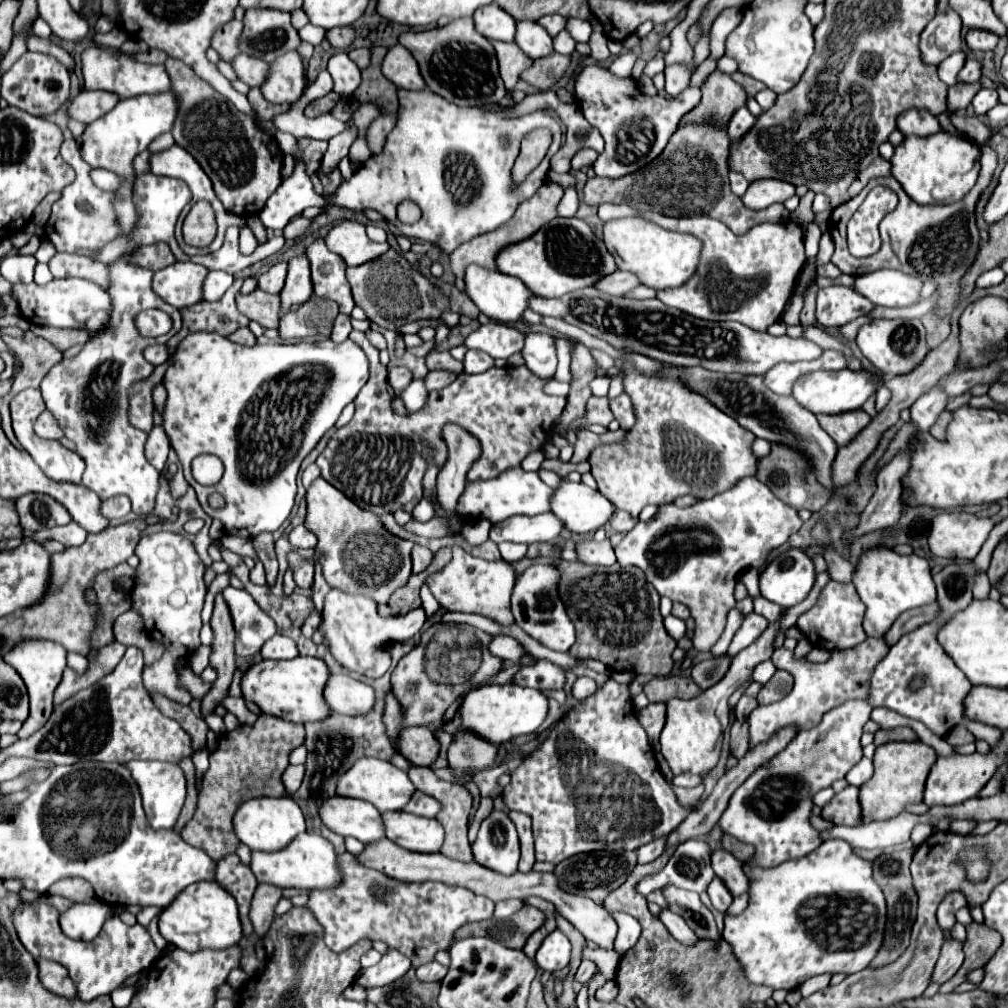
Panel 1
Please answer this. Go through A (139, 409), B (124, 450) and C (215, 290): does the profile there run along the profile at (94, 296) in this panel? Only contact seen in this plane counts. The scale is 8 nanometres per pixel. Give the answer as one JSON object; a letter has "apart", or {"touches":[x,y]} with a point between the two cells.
{"A":"apart","B":{"touches":[110,317]},"C":"apart"}

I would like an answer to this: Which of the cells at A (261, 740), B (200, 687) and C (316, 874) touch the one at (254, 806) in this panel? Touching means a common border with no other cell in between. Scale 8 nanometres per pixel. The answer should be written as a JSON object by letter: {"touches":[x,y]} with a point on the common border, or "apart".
{"A":{"touches":[245,802]},"B":"apart","C":{"touches":[279,850]}}

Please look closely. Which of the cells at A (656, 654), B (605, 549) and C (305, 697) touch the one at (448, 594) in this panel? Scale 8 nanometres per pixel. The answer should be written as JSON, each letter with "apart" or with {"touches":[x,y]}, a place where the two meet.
{"A":{"touches":[514,570]},"B":"apart","C":"apart"}

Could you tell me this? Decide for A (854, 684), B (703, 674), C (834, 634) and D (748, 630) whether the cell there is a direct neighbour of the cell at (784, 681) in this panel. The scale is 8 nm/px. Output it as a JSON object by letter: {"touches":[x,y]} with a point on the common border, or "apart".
{"A":{"touches":[790,689]},"B":"apart","C":"apart","D":"apart"}

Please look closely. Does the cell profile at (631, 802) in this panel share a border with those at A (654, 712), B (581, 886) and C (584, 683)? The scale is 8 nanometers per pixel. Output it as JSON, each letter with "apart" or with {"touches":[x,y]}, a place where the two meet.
{"A":{"touches":[645,731]},"B":{"touches":[597,850]},"C":{"touches":[590,695]}}

